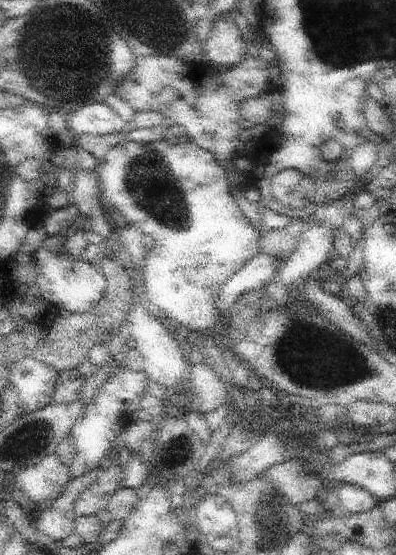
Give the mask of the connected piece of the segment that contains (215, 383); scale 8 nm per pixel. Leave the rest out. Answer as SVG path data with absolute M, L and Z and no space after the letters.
M206 360L192 365L190 383L189 404L200 414L210 413L224 405L227 389L221 377L218 377L216 372L206 365Z

